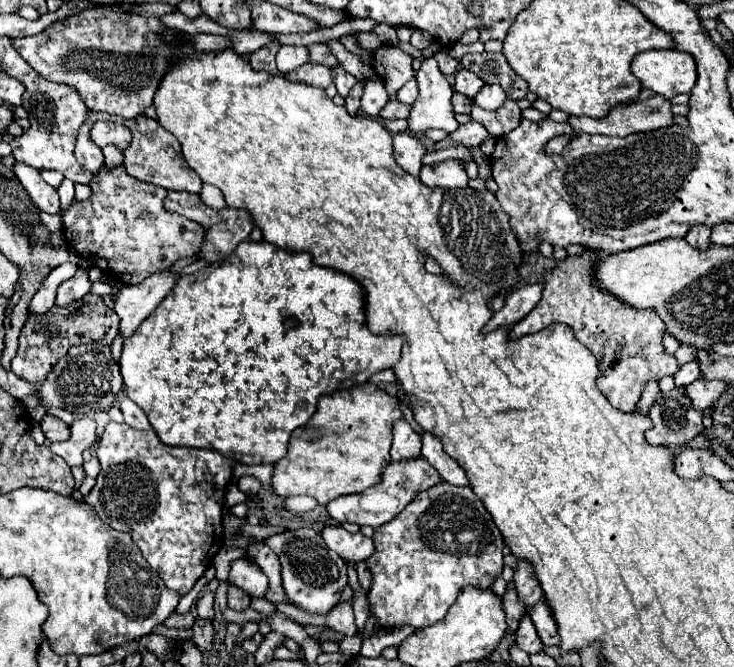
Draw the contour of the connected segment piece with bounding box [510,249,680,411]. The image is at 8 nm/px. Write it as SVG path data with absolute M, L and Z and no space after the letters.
M584 249L584 253L576 257L568 255L566 259L558 261L546 273L540 303L512 327L510 337L516 339L520 335L542 331L550 323L570 325L578 341L590 345L590 351L600 361L598 387L602 393L614 407L634 411L644 385L648 381L660 381L664 375L674 375L680 365L674 355L664 351L662 337L666 325L654 309L634 309L632 305L614 299L614 295L594 285L594 267L598 265L598 259L598 251Z

